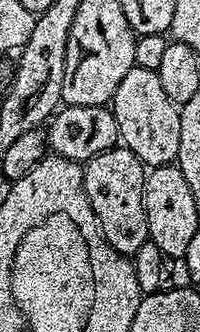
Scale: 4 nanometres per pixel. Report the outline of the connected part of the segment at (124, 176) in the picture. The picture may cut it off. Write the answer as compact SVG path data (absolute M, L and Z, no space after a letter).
M115 146L104 150L104 154L96 154L96 158L85 161L84 164L84 190L88 194L88 202L98 219L100 230L104 238L121 256L133 257L142 247L147 247L150 235L148 234L148 222L144 214L144 182L146 181L147 169L124 146Z

